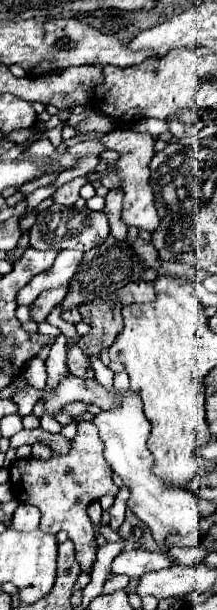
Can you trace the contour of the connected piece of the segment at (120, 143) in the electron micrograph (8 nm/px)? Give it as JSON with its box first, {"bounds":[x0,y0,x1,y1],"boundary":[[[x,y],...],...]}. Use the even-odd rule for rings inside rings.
{"bounds":[102,129,160,233],"boundary":[[[116,129],[116,131],[110,131],[108,135],[102,137],[102,143],[106,145],[106,149],[114,149],[120,155],[116,167],[118,167],[118,175],[122,177],[124,181],[124,211],[122,211],[122,221],[126,223],[126,227],[138,227],[140,231],[150,231],[154,233],[160,225],[160,217],[158,217],[158,211],[154,207],[154,193],[152,193],[152,187],[148,183],[150,179],[150,161],[154,157],[154,139],[146,133],[134,133],[130,129]]]}

